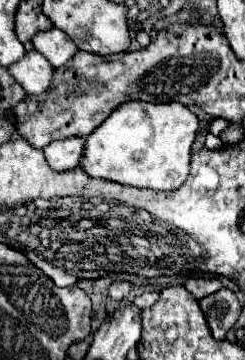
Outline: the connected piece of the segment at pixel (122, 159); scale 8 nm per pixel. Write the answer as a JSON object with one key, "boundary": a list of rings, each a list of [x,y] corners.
{"boundary":[[[125,102],[97,130],[93,130],[89,138],[85,138],[81,170],[89,176],[125,186],[173,190],[181,186],[189,174],[191,144],[197,128],[197,116],[179,102]]]}

